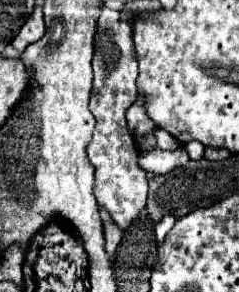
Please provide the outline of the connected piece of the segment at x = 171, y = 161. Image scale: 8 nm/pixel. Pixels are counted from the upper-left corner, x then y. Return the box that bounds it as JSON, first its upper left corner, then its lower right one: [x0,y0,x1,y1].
[139,148,191,174]

